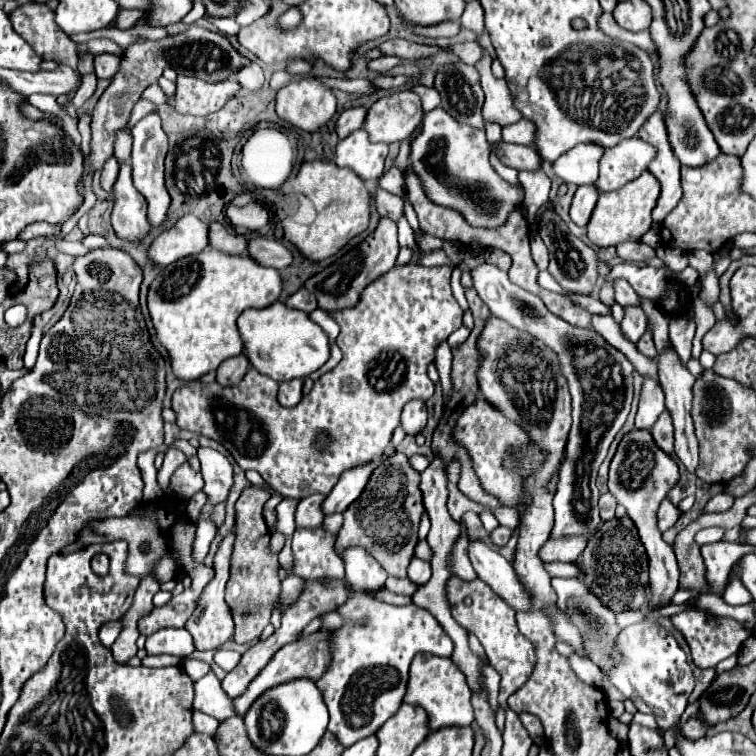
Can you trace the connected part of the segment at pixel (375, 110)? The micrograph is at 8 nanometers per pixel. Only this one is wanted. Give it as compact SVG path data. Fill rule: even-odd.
M399 90L379 98L367 114L363 128L369 132L371 142L401 142L409 138L421 124L421 100L411 90Z

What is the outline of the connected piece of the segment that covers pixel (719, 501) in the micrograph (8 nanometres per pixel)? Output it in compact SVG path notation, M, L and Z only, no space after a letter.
M723 492L717 494L706 504L705 513L722 513L727 511L733 505L735 498Z

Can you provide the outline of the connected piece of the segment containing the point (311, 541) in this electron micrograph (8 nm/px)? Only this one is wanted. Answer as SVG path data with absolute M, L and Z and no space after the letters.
M323 526L313 530L295 530L293 534L293 572L307 580L315 578L343 578L345 564L335 556L335 536L325 532Z

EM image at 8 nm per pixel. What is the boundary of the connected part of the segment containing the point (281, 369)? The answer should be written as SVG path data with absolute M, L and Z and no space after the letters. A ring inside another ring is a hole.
M275 302L269 308L245 310L239 316L237 326L253 368L277 382L307 378L329 360L329 338L321 326L317 326L305 312L293 310L283 302Z

